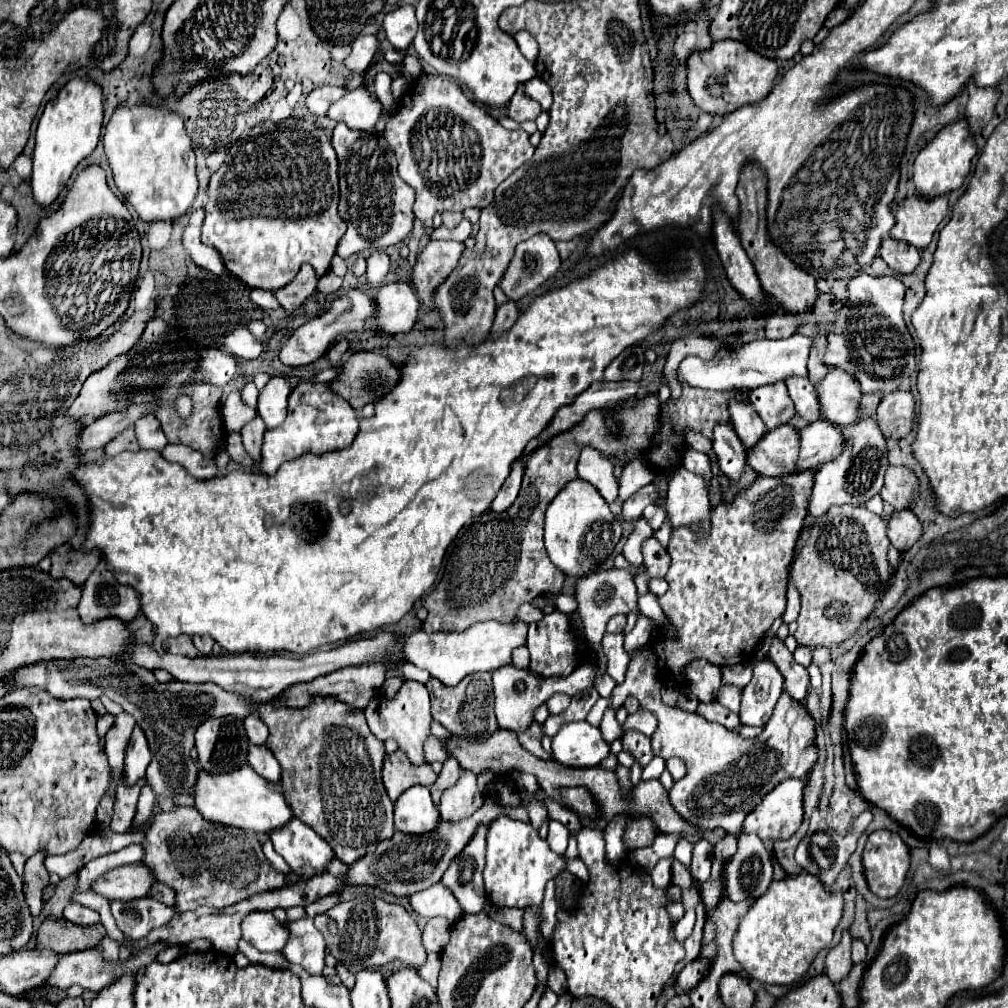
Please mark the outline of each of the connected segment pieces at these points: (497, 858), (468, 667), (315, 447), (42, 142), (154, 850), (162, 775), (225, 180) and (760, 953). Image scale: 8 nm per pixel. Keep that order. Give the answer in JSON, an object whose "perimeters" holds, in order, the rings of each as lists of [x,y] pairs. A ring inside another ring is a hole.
{"perimeters":[[[[498,817],[488,831],[488,849],[486,849],[486,869],[484,869],[484,885],[490,903],[498,907],[540,907],[544,897],[546,883],[558,871],[570,871],[584,883],[590,881],[588,867],[580,861],[566,861],[562,855],[550,851],[548,843],[538,837],[538,833],[524,821],[512,821],[510,817]]],[[[484,621],[468,627],[462,633],[426,633],[422,629],[414,631],[404,639],[406,647],[402,657],[416,667],[422,667],[430,671],[432,677],[440,679],[444,685],[458,685],[466,675],[476,673],[476,671],[496,671],[504,665],[510,665],[512,651],[516,647],[526,645],[526,635],[528,635],[528,625],[526,623],[498,623],[498,621]]],[[[302,381],[288,397],[286,421],[276,429],[268,429],[264,435],[262,463],[258,469],[266,475],[274,475],[284,461],[296,459],[302,453],[326,453],[326,451],[344,449],[354,441],[358,423],[360,419],[356,411],[328,385]]],[[[70,79],[60,93],[48,101],[36,129],[36,147],[32,155],[32,195],[42,207],[52,205],[64,191],[68,179],[82,159],[86,159],[100,141],[102,129],[102,89],[88,79]]],[[[176,807],[174,811],[156,815],[154,825],[146,831],[144,863],[154,869],[160,883],[166,883],[176,891],[176,909],[180,913],[192,911],[204,905],[228,907],[254,893],[280,889],[286,885],[286,875],[268,869],[264,875],[264,853],[258,835],[238,831],[236,827],[222,827],[210,823],[194,807]]],[[[50,659],[50,661],[36,661],[24,667],[14,669],[12,673],[2,677],[2,683],[10,691],[16,689],[42,689],[48,691],[56,699],[100,699],[102,695],[110,697],[114,703],[118,703],[126,713],[130,713],[140,727],[144,729],[150,751],[152,751],[152,763],[146,769],[148,785],[152,787],[156,799],[172,799],[178,793],[192,793],[196,779],[198,779],[198,767],[190,759],[190,749],[194,747],[194,731],[200,723],[212,717],[246,717],[256,707],[246,703],[238,695],[230,695],[216,687],[214,683],[160,683],[156,681],[154,673],[138,667],[132,659]]],[[[284,119],[284,121],[266,121],[262,125],[256,125],[252,129],[252,133],[244,133],[242,139],[238,143],[232,145],[232,149],[228,151],[224,163],[220,165],[220,169],[210,177],[210,187],[208,187],[208,203],[206,203],[206,219],[202,225],[202,243],[210,245],[214,249],[220,251],[224,265],[248,287],[252,289],[266,289],[266,291],[278,291],[282,287],[286,287],[296,273],[300,271],[302,263],[310,263],[316,271],[318,277],[326,275],[330,269],[330,261],[336,255],[336,245],[342,239],[342,235],[346,233],[346,223],[344,219],[338,215],[338,199],[340,199],[340,185],[338,185],[338,159],[336,159],[336,151],[330,143],[330,137],[326,135],[326,131],[322,127],[318,127],[314,121],[310,119]],[[264,195],[272,195],[274,197],[274,205],[256,205],[256,197],[264,197]]],[[[796,875],[772,881],[768,891],[750,907],[734,935],[734,957],[744,971],[768,985],[802,981],[816,955],[832,943],[834,929],[844,913],[844,893],[828,889],[814,875]]]]}

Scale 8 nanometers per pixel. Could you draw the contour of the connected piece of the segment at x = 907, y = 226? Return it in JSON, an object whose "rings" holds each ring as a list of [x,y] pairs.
{"rings":[[[912,195],[896,211],[896,225],[892,227],[890,237],[906,241],[918,249],[926,249],[946,213],[948,213],[946,197],[936,199],[934,203],[922,203],[922,199]]]}

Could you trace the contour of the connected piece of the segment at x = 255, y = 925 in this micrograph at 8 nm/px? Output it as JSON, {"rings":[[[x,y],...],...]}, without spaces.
{"rings":[[[254,911],[242,921],[242,939],[258,951],[282,951],[290,931],[270,911]]]}

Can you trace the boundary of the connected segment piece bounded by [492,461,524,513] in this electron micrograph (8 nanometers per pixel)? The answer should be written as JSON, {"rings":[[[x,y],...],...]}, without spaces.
{"rings":[[[514,461],[514,463],[512,463],[512,469],[510,469],[508,479],[504,481],[504,485],[502,485],[500,493],[496,495],[496,499],[492,501],[492,509],[494,509],[496,513],[506,511],[506,509],[514,503],[514,499],[518,497],[518,491],[520,491],[522,475],[524,475],[524,469],[522,469],[520,461]]]}

